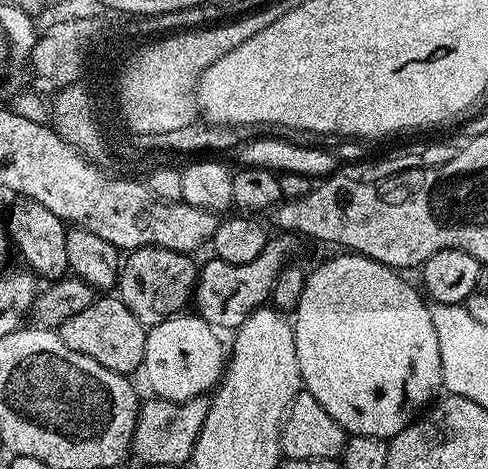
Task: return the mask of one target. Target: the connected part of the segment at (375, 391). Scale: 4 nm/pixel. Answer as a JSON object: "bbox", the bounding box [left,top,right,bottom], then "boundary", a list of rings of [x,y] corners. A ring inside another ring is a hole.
{"bbox":[291,253,442,439],"boundary":[[[337,253],[334,259],[306,274],[303,293],[291,319],[304,390],[310,391],[350,436],[392,439],[413,422],[442,386],[439,342],[430,308],[422,292],[401,275],[404,274],[365,255]]]}

